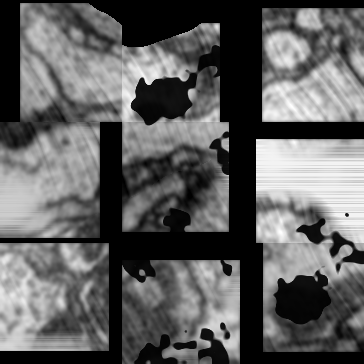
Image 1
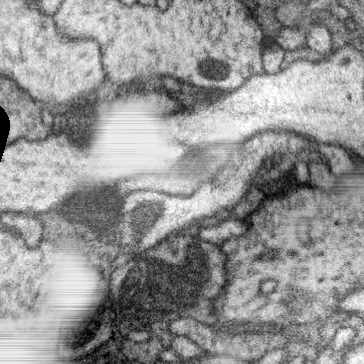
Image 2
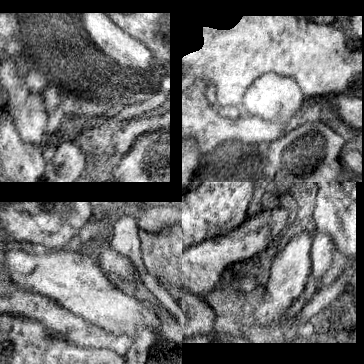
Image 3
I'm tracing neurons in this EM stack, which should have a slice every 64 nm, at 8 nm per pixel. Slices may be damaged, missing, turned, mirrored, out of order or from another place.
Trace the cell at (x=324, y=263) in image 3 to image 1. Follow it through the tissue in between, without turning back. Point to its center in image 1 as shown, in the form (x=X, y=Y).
(x=291, y=51)

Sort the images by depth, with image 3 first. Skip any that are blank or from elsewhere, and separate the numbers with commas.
3, 2, 1

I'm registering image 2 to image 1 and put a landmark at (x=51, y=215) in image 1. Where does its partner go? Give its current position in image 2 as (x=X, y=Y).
(x=128, y=186)

